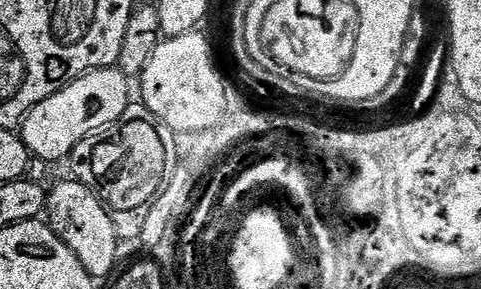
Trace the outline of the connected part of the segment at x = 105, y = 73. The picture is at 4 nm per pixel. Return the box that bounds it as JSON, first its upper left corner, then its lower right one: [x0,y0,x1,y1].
[21,67,129,159]

